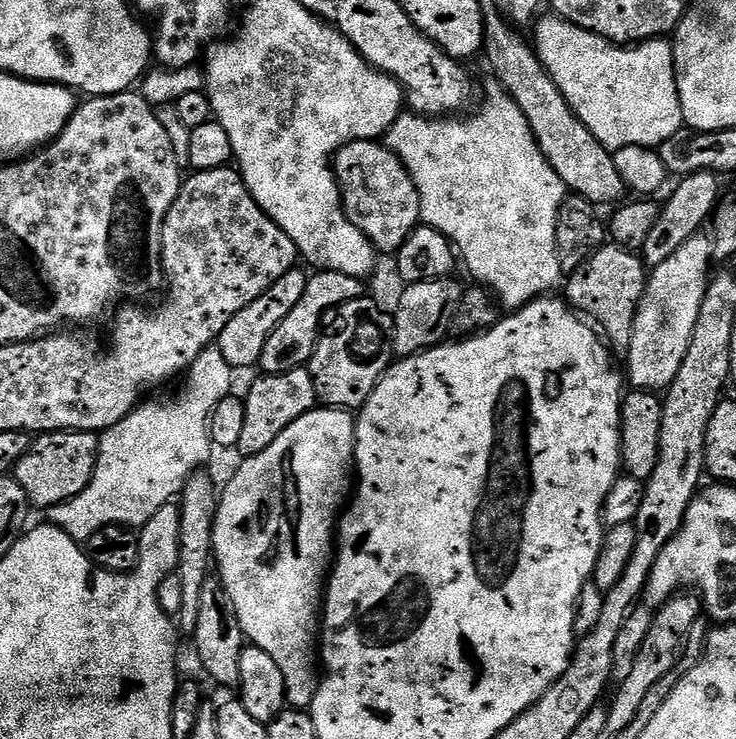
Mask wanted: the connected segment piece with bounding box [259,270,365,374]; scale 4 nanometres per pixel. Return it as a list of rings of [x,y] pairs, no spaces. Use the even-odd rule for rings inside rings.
[[[317,271],[309,275],[306,294],[302,294],[298,306],[278,322],[274,334],[266,338],[266,347],[262,349],[259,367],[267,374],[282,374],[295,368],[303,368],[314,354],[314,346],[319,340],[324,323],[324,316],[331,308],[351,300],[361,299],[365,295],[361,277],[337,272]]]

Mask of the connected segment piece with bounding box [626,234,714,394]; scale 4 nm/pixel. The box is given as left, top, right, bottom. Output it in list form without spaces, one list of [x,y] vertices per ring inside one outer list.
[[[697,234],[678,246],[678,254],[666,258],[662,266],[649,271],[634,318],[634,334],[626,353],[626,380],[633,389],[660,394],[671,386],[674,378],[678,378],[678,370],[682,370],[682,362],[686,362],[686,350],[690,350],[690,338],[694,334],[694,322],[698,322],[698,310],[702,310],[702,298],[710,279],[708,267],[711,264],[714,264],[712,237]]]

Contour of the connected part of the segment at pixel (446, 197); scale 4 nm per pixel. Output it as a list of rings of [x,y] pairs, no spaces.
[[[495,82],[489,84],[488,97],[484,100],[484,109],[481,112],[476,112],[473,116],[466,117],[465,120],[456,120],[460,118],[429,118],[415,114],[401,114],[389,126],[386,133],[386,143],[388,149],[406,166],[406,170],[418,190],[421,221],[427,227],[438,230],[452,241],[453,245],[458,249],[458,256],[462,261],[463,267],[465,264],[472,271],[472,276],[476,279],[473,281],[479,282],[481,285],[491,289],[497,301],[503,307],[505,304],[508,310],[515,310],[525,308],[532,300],[539,300],[541,296],[549,295],[553,290],[561,287],[562,273],[558,266],[558,250],[556,249],[556,219],[560,213],[560,204],[564,201],[566,189],[562,178],[558,178],[558,174],[554,174],[550,162],[546,162],[546,158],[530,130],[530,122],[526,122],[522,110],[518,110],[518,106],[508,97],[508,93],[499,84]]]

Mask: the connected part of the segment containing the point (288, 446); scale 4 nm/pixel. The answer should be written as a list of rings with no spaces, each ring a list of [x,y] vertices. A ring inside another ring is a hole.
[[[317,406],[312,411],[302,414],[298,422],[286,426],[262,454],[241,459],[240,469],[228,480],[228,485],[223,485],[218,496],[216,506],[216,525],[214,526],[214,568],[218,573],[218,579],[224,585],[226,594],[230,594],[230,602],[234,602],[234,610],[238,614],[238,622],[242,626],[245,637],[255,647],[266,650],[278,662],[278,670],[282,670],[282,678],[286,678],[286,694],[288,704],[296,710],[311,709],[316,691],[320,689],[321,673],[318,671],[318,633],[322,628],[322,589],[330,576],[330,565],[334,560],[334,537],[338,532],[338,517],[345,507],[350,496],[350,484],[348,488],[348,475],[354,472],[354,457],[356,455],[356,421],[351,411],[342,408],[329,408]]]

